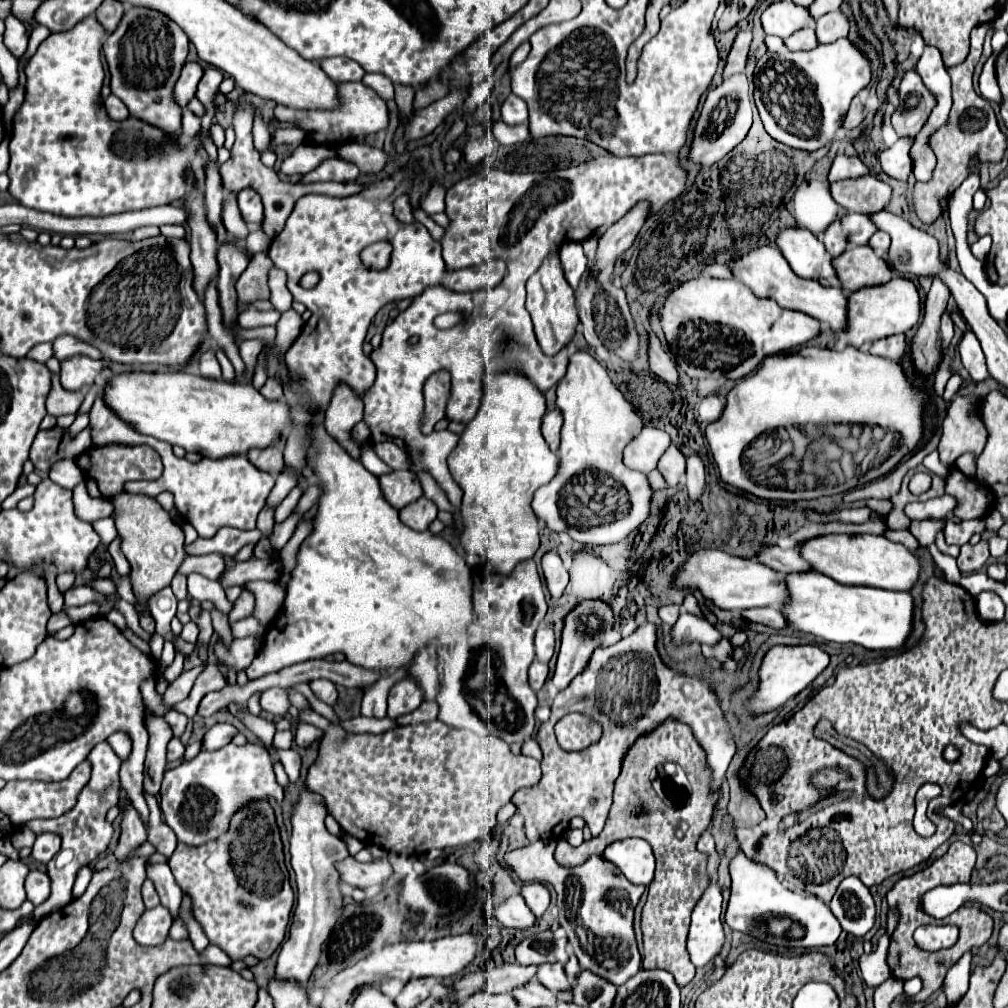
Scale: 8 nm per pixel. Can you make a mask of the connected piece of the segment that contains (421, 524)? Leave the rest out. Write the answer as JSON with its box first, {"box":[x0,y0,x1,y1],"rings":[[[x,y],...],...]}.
{"box":[400,496,438,532],"rings":[[[422,496],[420,500],[408,504],[406,508],[400,510],[400,520],[406,526],[410,526],[412,530],[422,532],[422,530],[428,530],[428,526],[436,520],[436,512],[438,512],[436,504]]]}

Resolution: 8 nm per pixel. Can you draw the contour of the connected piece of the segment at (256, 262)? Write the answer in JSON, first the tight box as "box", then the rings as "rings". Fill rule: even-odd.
{"box":[236,252,272,304],"rings":[[[266,252],[256,254],[256,258],[250,258],[248,268],[242,272],[242,276],[236,282],[238,300],[244,304],[250,304],[258,298],[268,298],[268,272],[272,270],[272,260]]]}

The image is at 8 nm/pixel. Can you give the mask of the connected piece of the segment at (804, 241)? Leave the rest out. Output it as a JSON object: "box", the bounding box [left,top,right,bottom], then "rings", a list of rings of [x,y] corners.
{"box":[776,228,836,280],"rings":[[[800,228],[780,230],[776,244],[798,276],[810,280],[836,280],[836,268],[832,266],[834,256],[824,250],[824,244],[812,232]]]}

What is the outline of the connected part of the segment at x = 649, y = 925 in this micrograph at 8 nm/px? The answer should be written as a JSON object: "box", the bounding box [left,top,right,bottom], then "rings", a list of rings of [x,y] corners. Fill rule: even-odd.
{"box":[556,718,718,987],"rings":[[[666,718],[662,726],[656,726],[652,732],[642,734],[636,742],[628,748],[626,756],[622,758],[622,772],[616,780],[614,788],[614,804],[610,810],[610,818],[606,820],[604,830],[580,846],[570,846],[566,840],[560,840],[556,846],[556,862],[562,866],[578,866],[586,862],[592,854],[602,854],[602,850],[614,842],[622,840],[624,836],[636,836],[646,840],[656,856],[656,876],[648,886],[648,900],[642,908],[642,940],[644,940],[644,968],[662,968],[674,974],[676,983],[682,987],[693,979],[696,967],[688,958],[686,941],[690,925],[690,916],[696,902],[702,898],[704,890],[708,888],[708,874],[706,874],[706,856],[698,854],[696,842],[708,828],[712,814],[718,810],[718,792],[710,792],[712,784],[712,768],[706,762],[706,752],[696,742],[692,728],[676,718]],[[676,762],[684,768],[690,784],[692,784],[692,800],[684,804],[684,808],[668,808],[654,792],[650,774],[656,766]],[[646,806],[644,816],[636,816],[636,810]]]}

